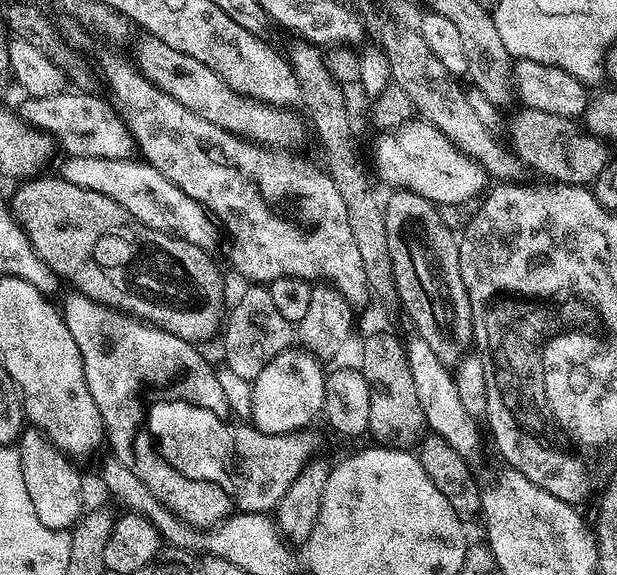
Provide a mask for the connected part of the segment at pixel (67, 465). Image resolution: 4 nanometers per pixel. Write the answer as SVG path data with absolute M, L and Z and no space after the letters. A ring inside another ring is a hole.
M34 426L24 427L17 447L21 458L21 470L25 474L25 490L29 490L29 499L33 502L37 518L41 518L43 525L58 532L74 528L85 511L83 480L75 469L76 461L65 455L44 432L40 432Z

